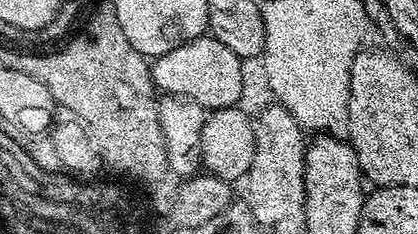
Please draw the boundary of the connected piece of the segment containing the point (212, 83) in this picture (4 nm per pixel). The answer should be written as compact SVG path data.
M203 35L153 58L152 76L163 94L187 97L203 110L213 111L237 106L242 101L242 65L243 58L238 57L236 51L224 47L215 37Z

